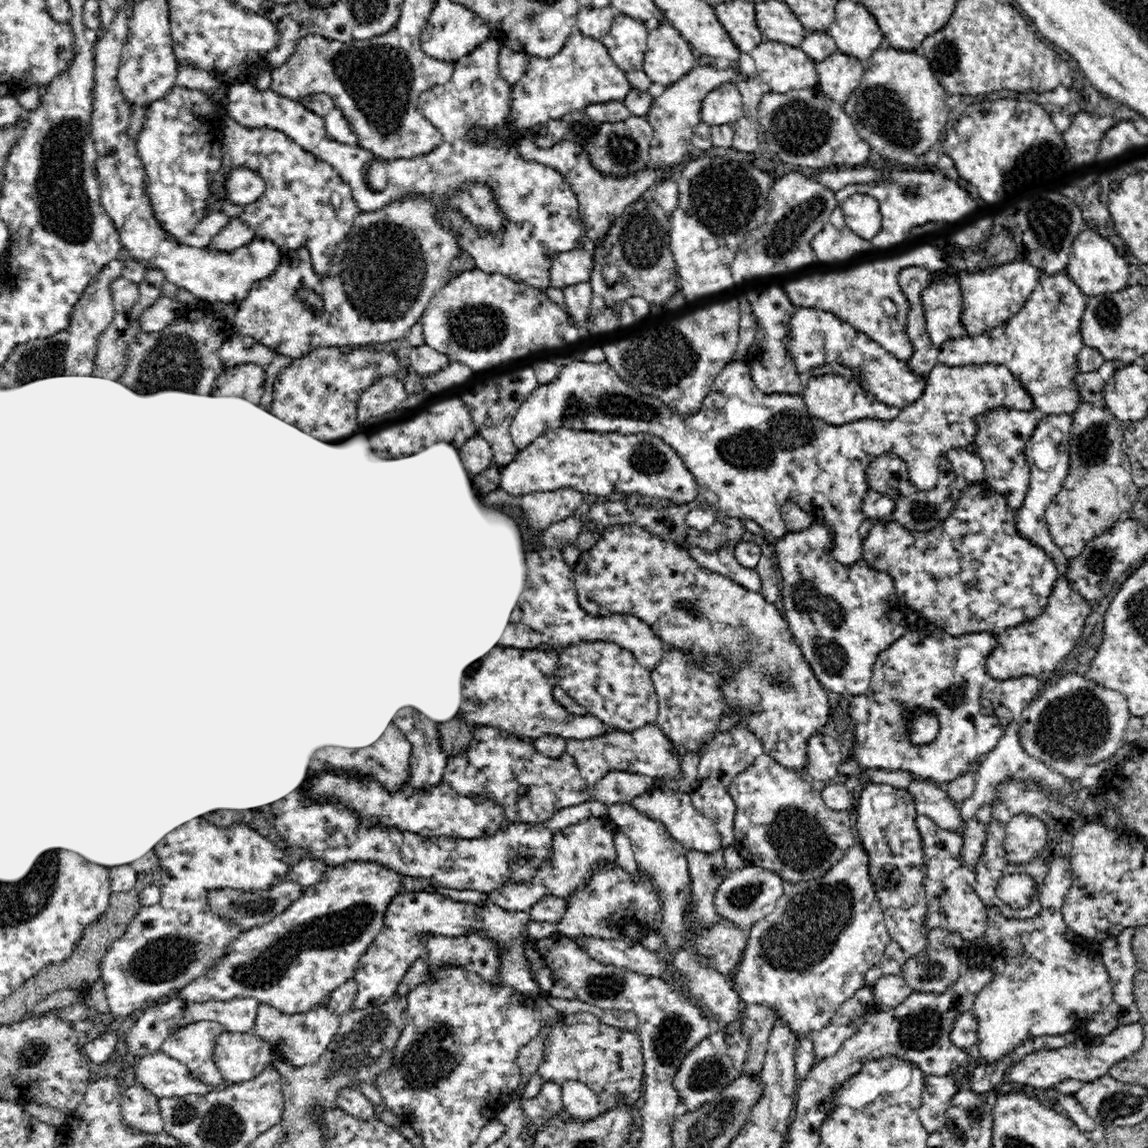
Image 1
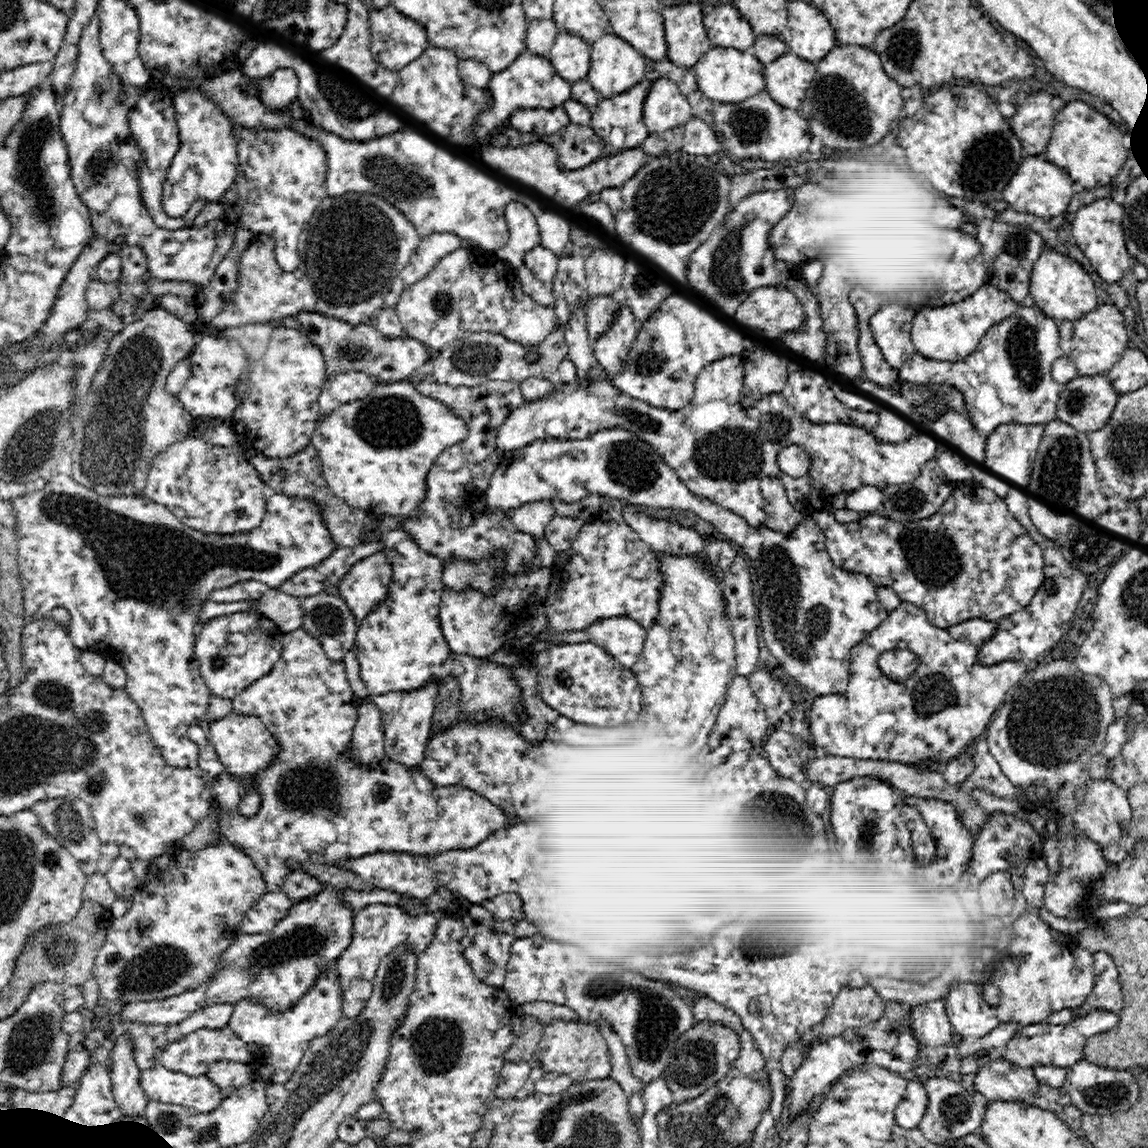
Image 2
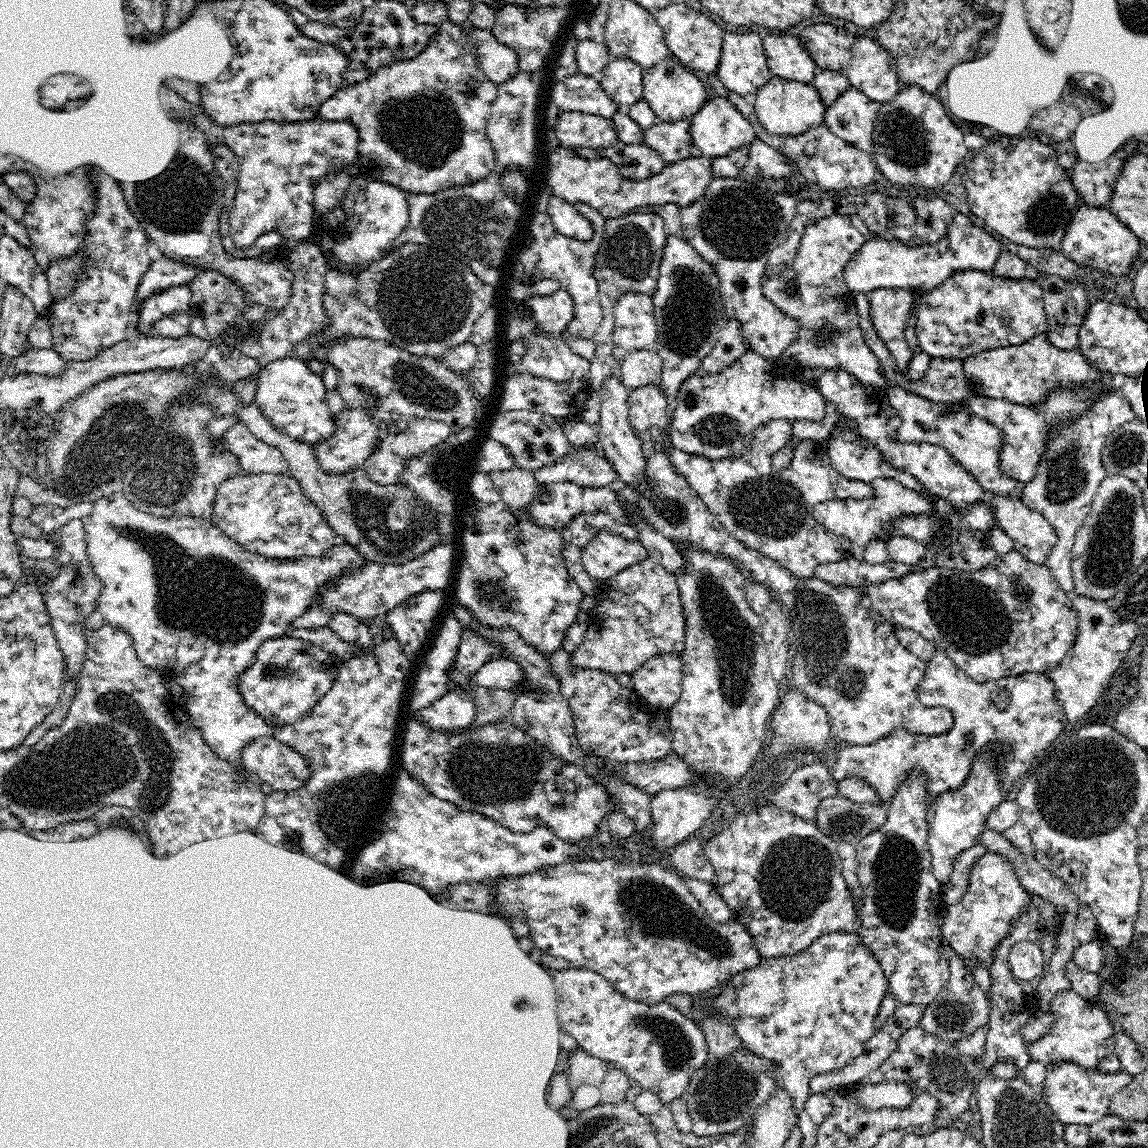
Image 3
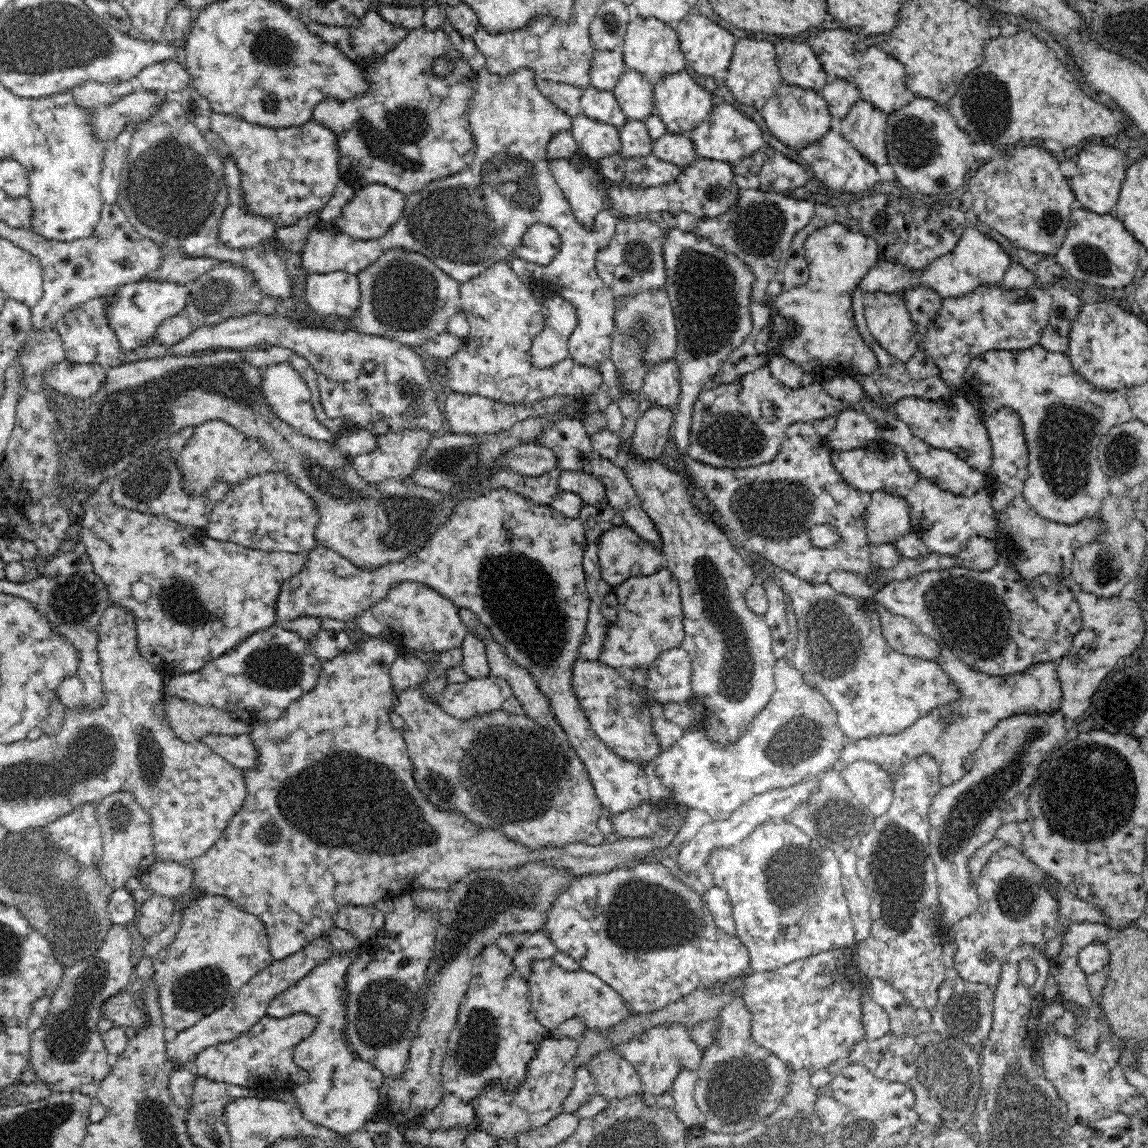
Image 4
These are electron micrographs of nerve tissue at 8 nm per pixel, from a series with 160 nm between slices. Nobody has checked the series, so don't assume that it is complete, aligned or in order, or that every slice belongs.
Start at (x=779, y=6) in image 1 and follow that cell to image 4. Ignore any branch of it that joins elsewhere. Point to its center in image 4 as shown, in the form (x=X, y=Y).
(x=799, y=66)

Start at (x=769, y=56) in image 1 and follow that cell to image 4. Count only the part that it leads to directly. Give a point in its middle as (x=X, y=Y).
(x=799, y=117)

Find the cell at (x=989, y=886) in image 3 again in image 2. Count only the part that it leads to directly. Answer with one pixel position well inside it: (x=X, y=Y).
(x=955, y=845)

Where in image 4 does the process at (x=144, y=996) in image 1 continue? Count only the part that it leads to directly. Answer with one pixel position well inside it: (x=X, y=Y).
(x=220, y=948)

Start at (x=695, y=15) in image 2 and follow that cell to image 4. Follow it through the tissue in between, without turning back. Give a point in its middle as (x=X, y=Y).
(x=754, y=75)

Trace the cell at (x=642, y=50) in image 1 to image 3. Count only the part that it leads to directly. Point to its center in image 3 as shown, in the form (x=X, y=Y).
(x=624, y=81)

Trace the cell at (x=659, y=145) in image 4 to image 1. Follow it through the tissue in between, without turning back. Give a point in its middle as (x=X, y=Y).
(x=673, y=117)

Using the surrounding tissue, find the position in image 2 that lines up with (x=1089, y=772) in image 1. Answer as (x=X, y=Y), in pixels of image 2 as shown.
(x=1070, y=761)

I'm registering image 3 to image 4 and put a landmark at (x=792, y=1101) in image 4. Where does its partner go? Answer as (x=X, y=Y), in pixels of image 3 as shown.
(x=788, y=1100)

